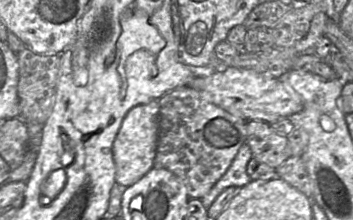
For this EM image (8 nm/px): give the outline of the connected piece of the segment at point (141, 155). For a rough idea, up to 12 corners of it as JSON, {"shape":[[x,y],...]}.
{"shape":[[158,100],[133,107],[113,144],[117,184],[154,167]]}

